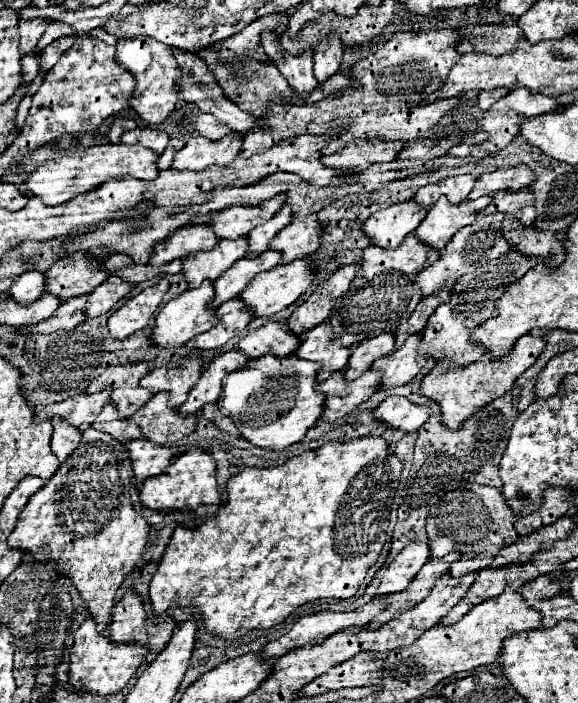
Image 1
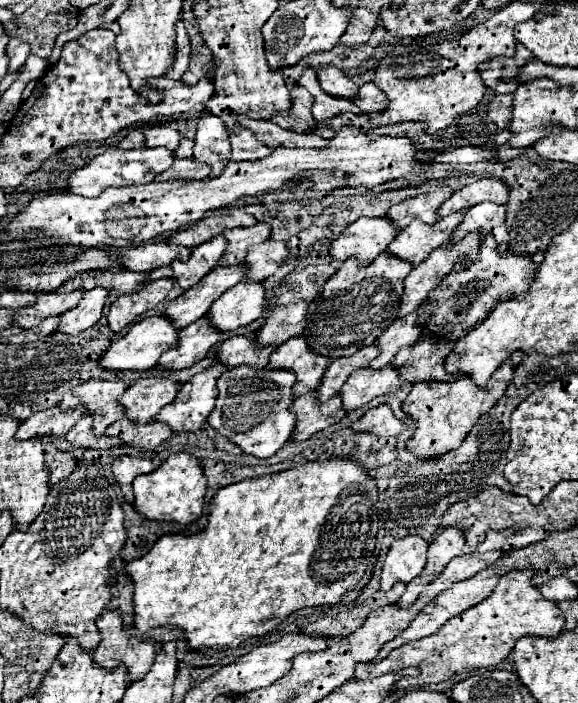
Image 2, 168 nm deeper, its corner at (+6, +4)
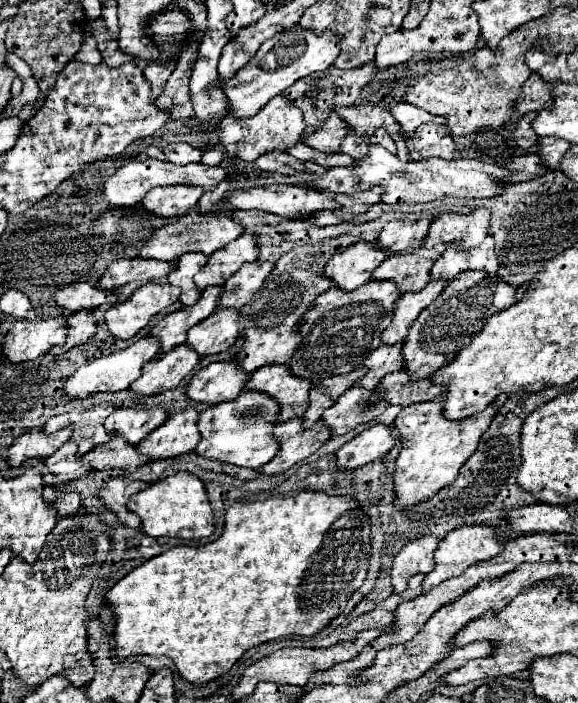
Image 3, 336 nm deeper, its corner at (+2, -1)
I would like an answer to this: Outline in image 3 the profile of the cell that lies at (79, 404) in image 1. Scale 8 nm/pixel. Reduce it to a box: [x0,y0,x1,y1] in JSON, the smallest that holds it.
[9,425,71,467]

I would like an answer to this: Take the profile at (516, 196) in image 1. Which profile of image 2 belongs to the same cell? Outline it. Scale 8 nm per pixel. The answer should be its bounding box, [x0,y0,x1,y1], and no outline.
[451,202,509,252]

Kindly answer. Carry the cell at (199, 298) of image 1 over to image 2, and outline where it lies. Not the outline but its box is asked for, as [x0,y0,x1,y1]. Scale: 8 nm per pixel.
[99,316,177,372]

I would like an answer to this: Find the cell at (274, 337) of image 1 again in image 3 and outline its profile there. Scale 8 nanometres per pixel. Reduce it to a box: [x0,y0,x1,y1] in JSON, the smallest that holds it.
[187,359,251,405]

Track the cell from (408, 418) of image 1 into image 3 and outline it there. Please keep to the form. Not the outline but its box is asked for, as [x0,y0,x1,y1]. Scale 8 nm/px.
[335,423,395,469]

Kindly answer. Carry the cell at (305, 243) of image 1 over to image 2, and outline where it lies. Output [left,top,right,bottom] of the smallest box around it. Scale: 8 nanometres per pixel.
[243,240,289,282]

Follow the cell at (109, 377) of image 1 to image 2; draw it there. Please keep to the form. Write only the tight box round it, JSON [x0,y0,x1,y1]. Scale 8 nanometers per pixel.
[59,380,127,436]

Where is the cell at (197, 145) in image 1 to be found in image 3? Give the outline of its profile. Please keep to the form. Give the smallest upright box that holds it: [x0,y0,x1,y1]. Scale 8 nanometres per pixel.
[143,185,203,217]

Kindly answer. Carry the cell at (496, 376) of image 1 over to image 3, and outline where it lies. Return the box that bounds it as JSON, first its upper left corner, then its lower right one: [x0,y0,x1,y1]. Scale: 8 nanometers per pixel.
[395,399,497,507]

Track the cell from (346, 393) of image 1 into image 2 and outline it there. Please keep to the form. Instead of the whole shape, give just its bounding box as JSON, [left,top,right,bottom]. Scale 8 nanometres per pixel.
[291,392,345,442]

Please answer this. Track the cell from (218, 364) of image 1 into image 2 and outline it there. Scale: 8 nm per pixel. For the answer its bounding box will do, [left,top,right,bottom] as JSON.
[153,364,225,434]

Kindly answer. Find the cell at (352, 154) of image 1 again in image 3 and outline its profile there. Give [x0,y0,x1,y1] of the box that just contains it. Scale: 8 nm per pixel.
[407,125,455,159]

